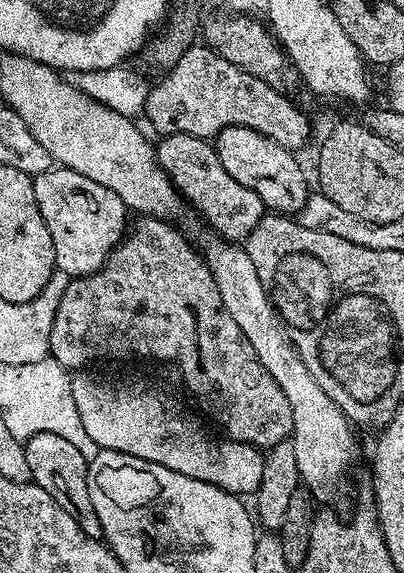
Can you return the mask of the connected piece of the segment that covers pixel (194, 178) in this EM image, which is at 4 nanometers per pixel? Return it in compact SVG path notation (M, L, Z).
M167 133L160 140L155 145L157 162L173 181L177 192L209 220L213 228L210 230L214 234L234 243L244 242L251 230L266 216L263 199L259 199L250 185L239 183L227 175L227 167L219 163L219 155L212 140L186 133Z

